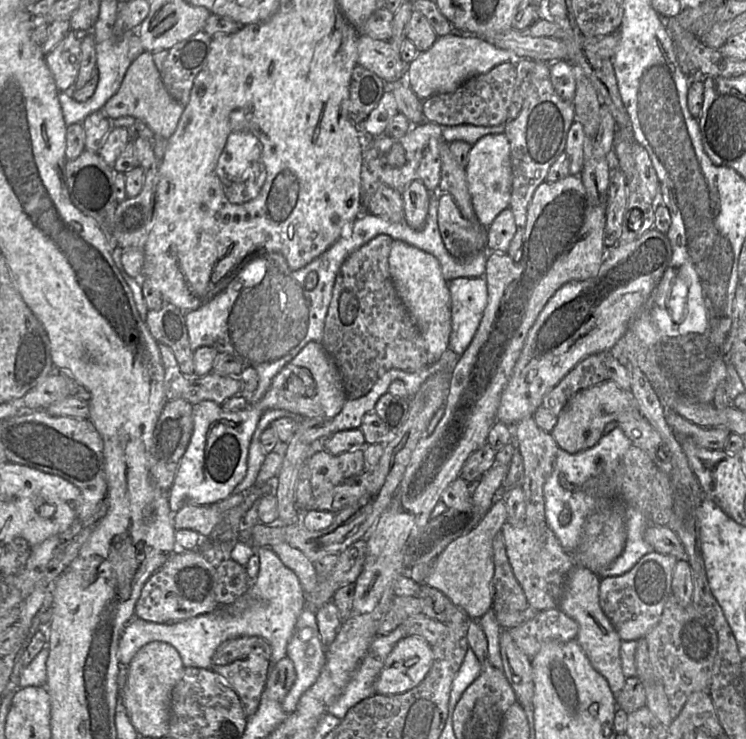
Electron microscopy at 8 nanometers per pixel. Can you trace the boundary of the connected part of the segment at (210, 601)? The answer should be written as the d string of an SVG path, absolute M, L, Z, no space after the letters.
M178 550L144 584L135 617L154 623L179 622L218 609L215 598L217 566L197 550Z

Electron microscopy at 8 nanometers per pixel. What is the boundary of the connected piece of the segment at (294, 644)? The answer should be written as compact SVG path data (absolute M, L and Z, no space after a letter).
M306 607L302 611L297 620L293 636L287 646L287 656L293 662L296 674L296 678L291 689L280 703L283 711L288 714L295 711L302 694L316 682L326 661L326 646L322 643L319 634L315 612L316 611L310 607Z

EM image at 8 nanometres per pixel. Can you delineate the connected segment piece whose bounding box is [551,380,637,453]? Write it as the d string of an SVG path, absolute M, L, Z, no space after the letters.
M607 380L577 392L558 415L551 435L560 449L577 453L594 446L604 434L603 429L608 422L618 422L621 413L636 408L637 402L630 390L622 390L613 381Z

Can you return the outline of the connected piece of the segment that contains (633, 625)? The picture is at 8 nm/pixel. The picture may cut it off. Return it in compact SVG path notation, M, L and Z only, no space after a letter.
M652 551L624 574L601 578L599 603L622 641L637 641L659 621L664 604L671 594L672 574L677 560L675 556Z

